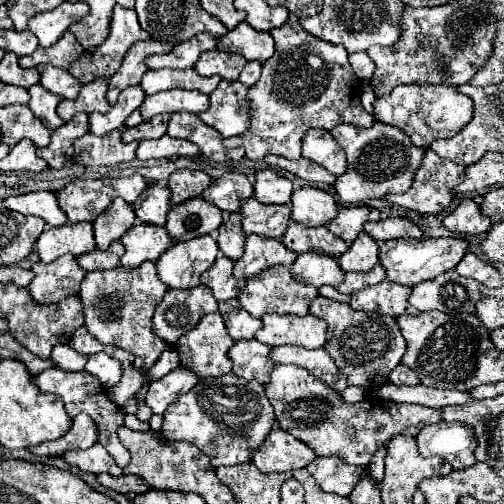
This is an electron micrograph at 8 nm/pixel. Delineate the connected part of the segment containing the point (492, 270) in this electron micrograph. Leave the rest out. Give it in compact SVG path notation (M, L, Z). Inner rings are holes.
M467 252L465 258L455 266L455 270L457 270L461 276L473 278L473 280L477 280L479 284L483 284L483 286L487 286L487 288L499 288L499 286L503 284L499 270L497 270L493 264L481 260L481 258L479 258L477 254L473 254L473 252Z

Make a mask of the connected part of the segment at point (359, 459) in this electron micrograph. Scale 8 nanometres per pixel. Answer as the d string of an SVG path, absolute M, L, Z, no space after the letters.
M275 366L265 392L275 408L277 422L285 432L301 442L307 442L317 456L339 456L347 464L355 466L369 466L375 450L387 444L391 436L417 436L427 424L439 422L441 412L419 404L399 404L375 398L365 398L359 404L347 404L339 392L299 366Z

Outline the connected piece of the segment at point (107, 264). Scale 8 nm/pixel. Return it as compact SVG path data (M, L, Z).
M115 240L105 252L103 250L93 250L93 252L81 254L77 258L77 262L87 272L91 272L91 270L111 270L111 268L119 266L119 260L121 260L123 252L125 252L123 244L119 240Z

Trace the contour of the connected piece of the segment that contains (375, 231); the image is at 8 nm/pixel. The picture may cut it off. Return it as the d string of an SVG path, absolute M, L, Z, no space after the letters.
M387 218L379 222L367 222L365 232L379 242L385 242L391 238L415 238L415 240L423 238L421 228L409 218Z

